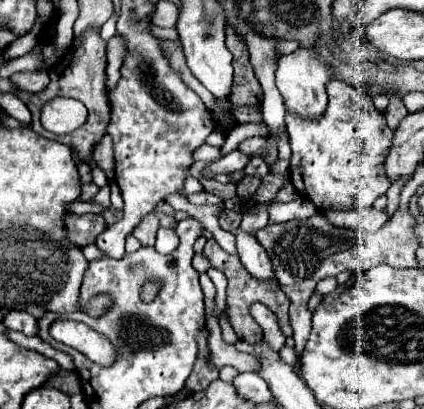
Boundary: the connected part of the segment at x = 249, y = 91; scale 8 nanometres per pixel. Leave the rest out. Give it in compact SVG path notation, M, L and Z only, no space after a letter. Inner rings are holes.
M227 25L227 47L233 53L233 91L229 93L229 101L233 105L259 105L264 97L259 81L253 75L249 63L249 51L243 35L233 25Z

